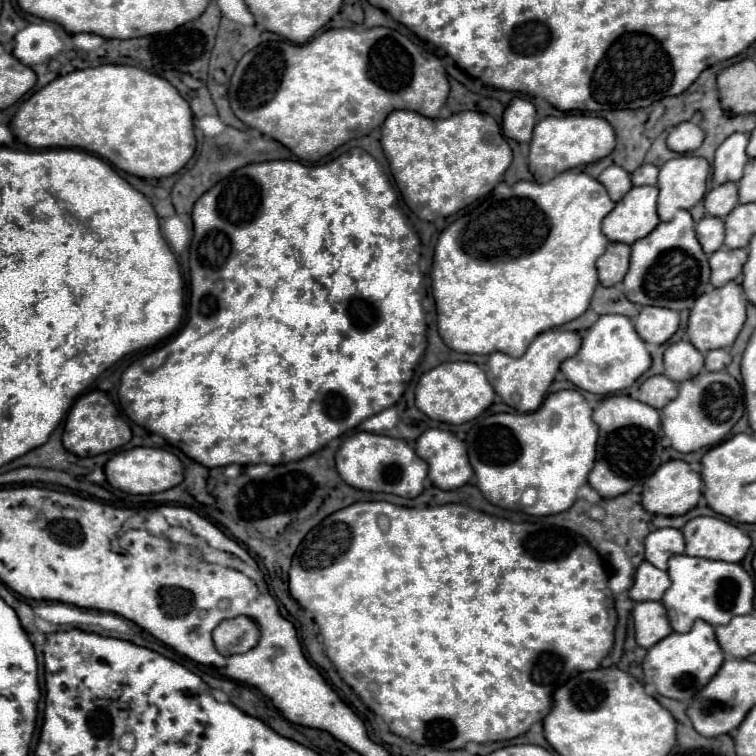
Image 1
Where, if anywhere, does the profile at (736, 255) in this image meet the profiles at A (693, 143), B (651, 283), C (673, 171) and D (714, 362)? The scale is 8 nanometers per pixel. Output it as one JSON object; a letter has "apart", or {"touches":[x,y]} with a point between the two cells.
{"A":"apart","B":{"touches":[710,270]},"C":"apart","D":"apart"}

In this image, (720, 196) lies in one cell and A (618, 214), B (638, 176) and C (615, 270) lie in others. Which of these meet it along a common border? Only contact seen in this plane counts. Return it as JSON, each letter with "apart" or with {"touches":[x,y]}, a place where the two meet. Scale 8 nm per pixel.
{"A":"apart","B":"apart","C":"apart"}

